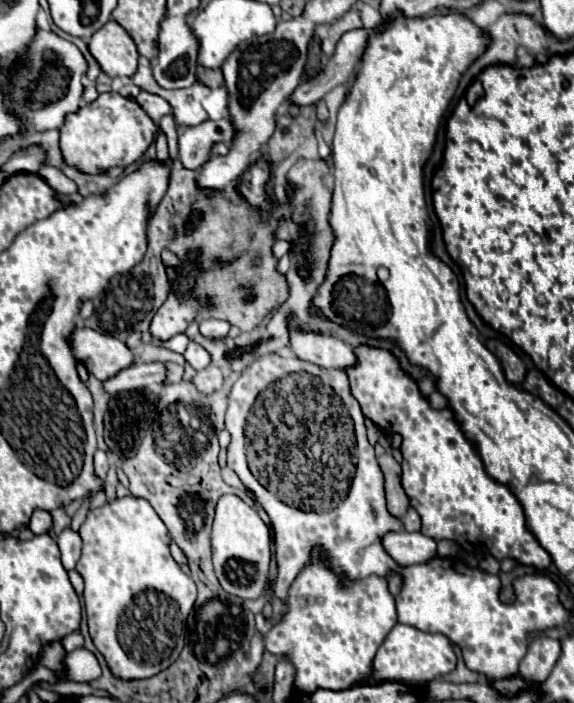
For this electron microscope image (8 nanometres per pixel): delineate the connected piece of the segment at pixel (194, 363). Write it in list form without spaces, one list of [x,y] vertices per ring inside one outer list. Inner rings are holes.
[[[190,342],[190,344],[186,346],[184,358],[186,358],[186,362],[188,362],[194,370],[204,370],[204,368],[210,364],[210,354],[208,354],[202,346],[198,346],[198,344],[194,344],[194,342]]]

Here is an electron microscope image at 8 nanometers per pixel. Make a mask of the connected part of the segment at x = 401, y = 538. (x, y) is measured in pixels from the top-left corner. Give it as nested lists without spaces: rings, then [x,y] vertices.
[[[388,532],[382,538],[382,546],[402,568],[428,562],[436,556],[436,540],[424,536],[422,532]]]

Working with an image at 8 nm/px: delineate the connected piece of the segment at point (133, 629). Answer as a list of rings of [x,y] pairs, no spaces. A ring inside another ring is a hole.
[[[126,496],[90,510],[80,536],[84,546],[76,570],[84,578],[88,632],[96,650],[120,680],[156,676],[180,656],[186,618],[196,600],[196,584],[170,556],[164,522],[146,500]],[[154,590],[164,590],[164,594]]]

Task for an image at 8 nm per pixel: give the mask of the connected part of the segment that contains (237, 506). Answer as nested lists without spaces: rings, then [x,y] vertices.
[[[224,494],[216,504],[212,526],[212,562],[216,578],[228,594],[258,598],[264,590],[270,566],[270,532],[258,512],[236,494]]]

